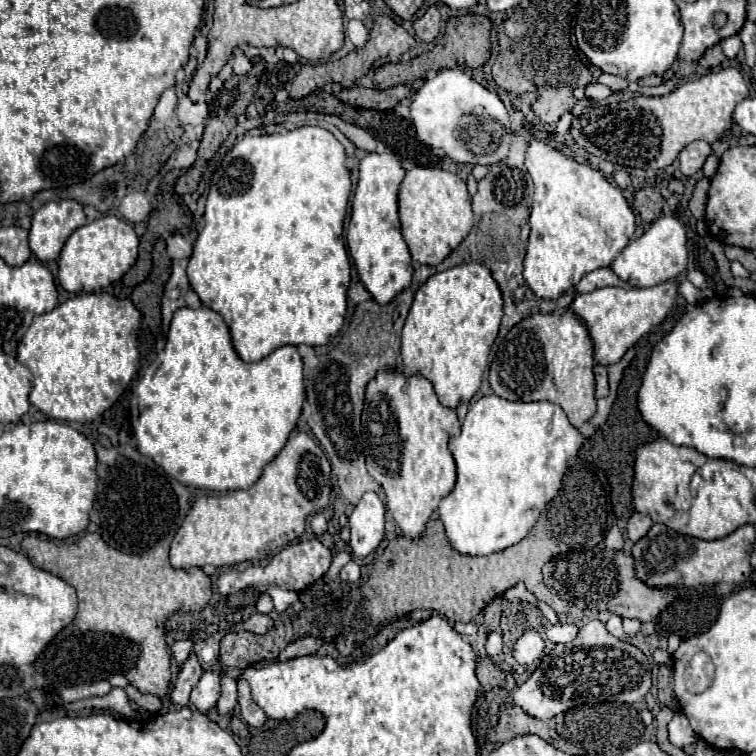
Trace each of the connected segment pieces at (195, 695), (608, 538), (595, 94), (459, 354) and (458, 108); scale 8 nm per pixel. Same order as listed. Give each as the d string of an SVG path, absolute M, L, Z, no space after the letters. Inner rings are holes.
M203 671L197 687L191 691L191 703L195 709L207 713L216 706L221 695L221 673L219 671Z
M613 527L607 535L605 535L605 547L607 549L623 549L623 535L619 527Z
M593 81L587 89L585 89L585 93L587 93L587 97L589 99L595 99L595 101L603 101L603 99L607 99L613 91L607 87L607 85L603 85L603 83L597 83L597 81Z
M465 263L465 265L453 267L449 271L435 273L415 293L411 311L403 325L401 359L403 359L405 377L421 375L421 377L429 379L439 397L439 403L449 409L457 409L459 403L469 403L469 399L481 387L483 371L487 367L487 357L489 357L491 345L497 337L501 317L503 317L501 291L487 267L483 267L479 263Z
M443 69L437 77L425 81L415 93L411 115L417 137L429 147L443 149L457 163L493 165L507 157L513 129L503 101L461 69Z

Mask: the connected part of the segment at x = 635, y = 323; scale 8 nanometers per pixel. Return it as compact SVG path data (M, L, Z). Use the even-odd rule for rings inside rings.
M671 279L671 281L665 281L665 283L659 283L655 287L649 287L649 289L621 289L621 287L603 287L603 289L595 289L591 293L585 293L585 295L577 295L575 301L571 303L571 311L575 311L583 323L589 327L589 335L593 339L593 345L595 345L595 361L597 363L603 363L603 365L613 365L617 363L627 349L631 349L645 333L649 333L653 327L661 325L669 313L669 309L673 307L675 299L679 295L679 281L677 279Z

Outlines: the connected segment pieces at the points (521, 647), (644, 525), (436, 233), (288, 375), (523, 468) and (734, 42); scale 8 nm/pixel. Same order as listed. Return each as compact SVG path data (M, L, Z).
M525 629L523 635L515 641L513 657L515 657L517 663L521 663L521 665L531 665L531 663L539 661L543 649L545 649L543 637L541 637L537 631L533 631L533 629Z
M633 513L631 519L627 521L627 535L633 543L637 543L641 537L647 535L647 531L651 529L653 521L649 515L643 515L643 513Z
M403 161L405 179L399 189L399 215L411 257L423 265L439 265L471 231L473 211L465 181L443 168L418 166Z
M181 307L175 311L171 327L169 327L169 335L167 335L167 343L157 358L146 367L141 377L133 385L132 398L130 403L130 422L135 431L135 439L137 439L137 449L153 459L157 465L161 465L171 477L175 477L179 483L183 485L193 485L199 489L209 489L209 491L231 491L231 489L249 489L263 473L263 467L267 463L271 463L279 451L285 447L291 431L297 425L297 419L301 415L303 409L303 401L305 401L305 385L303 385L303 361L301 355L297 351L295 345L283 345L279 349L275 349L269 357L257 361L257 363L245 363L231 341L231 333L227 323L223 321L223 317L219 313L215 313L209 307L199 307L199 309L191 309L191 307Z
M485 395L473 403L461 425L461 435L449 443L457 463L455 489L439 503L439 515L453 549L463 555L491 555L517 545L531 531L545 505L559 493L567 463L579 453L583 441L585 437L569 423L565 411L549 401L523 403Z
M731 35L731 37L723 39L723 41L721 41L721 47L723 47L723 53L727 55L728 59L736 58L742 47L742 42L741 39L739 39L739 35Z

